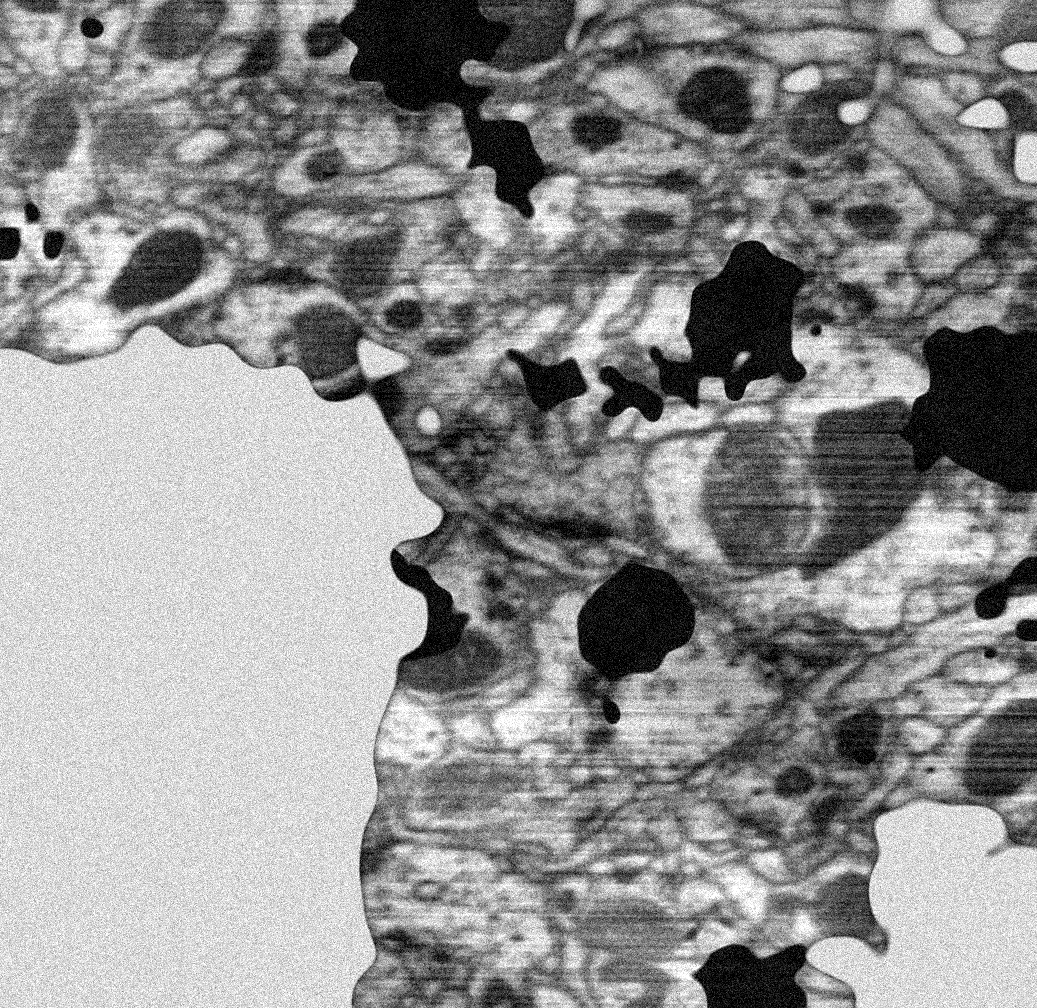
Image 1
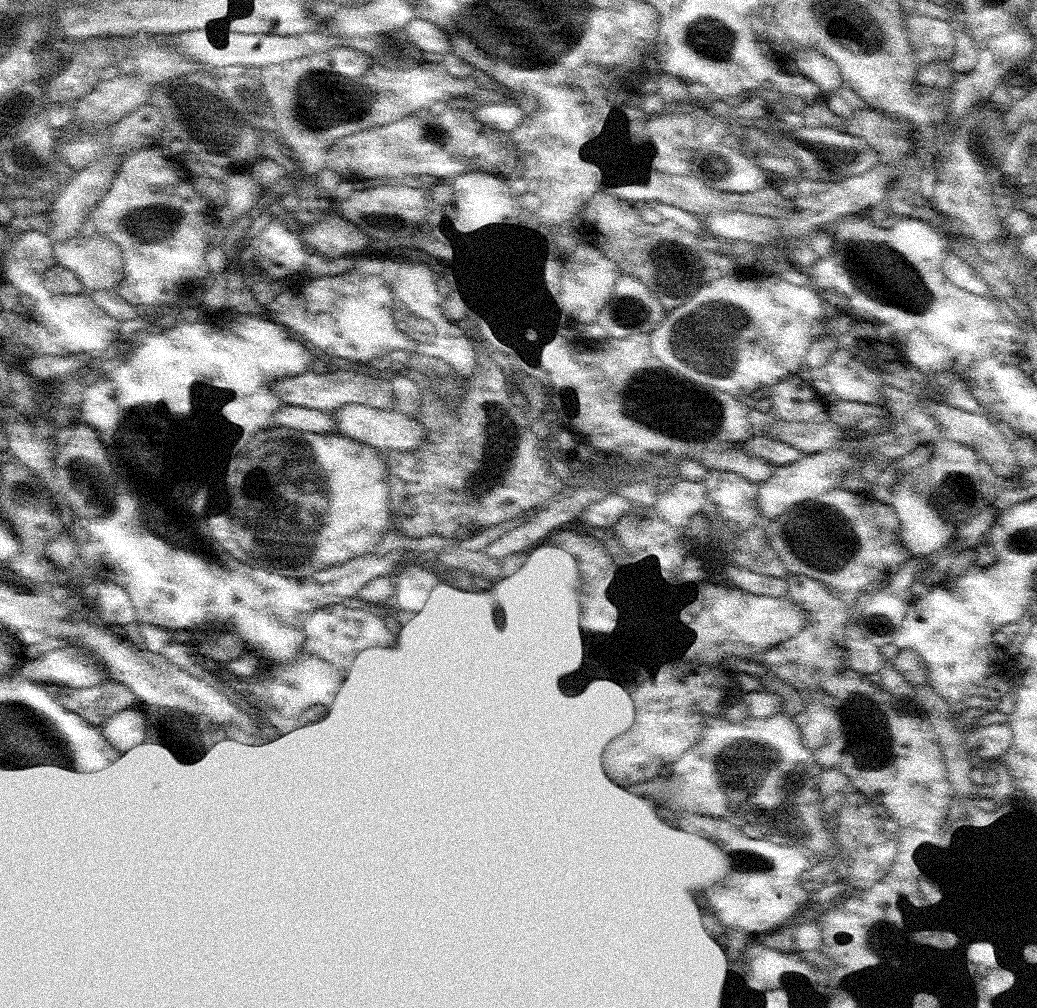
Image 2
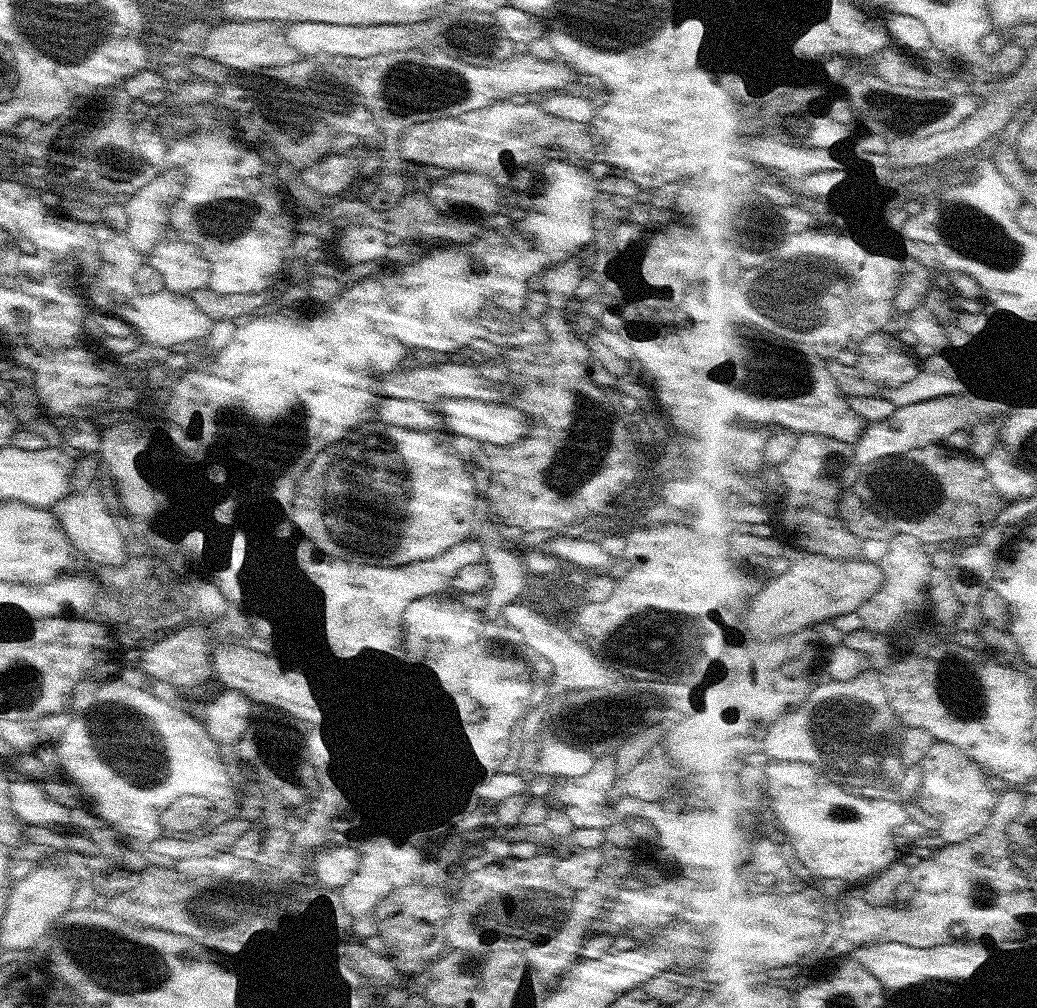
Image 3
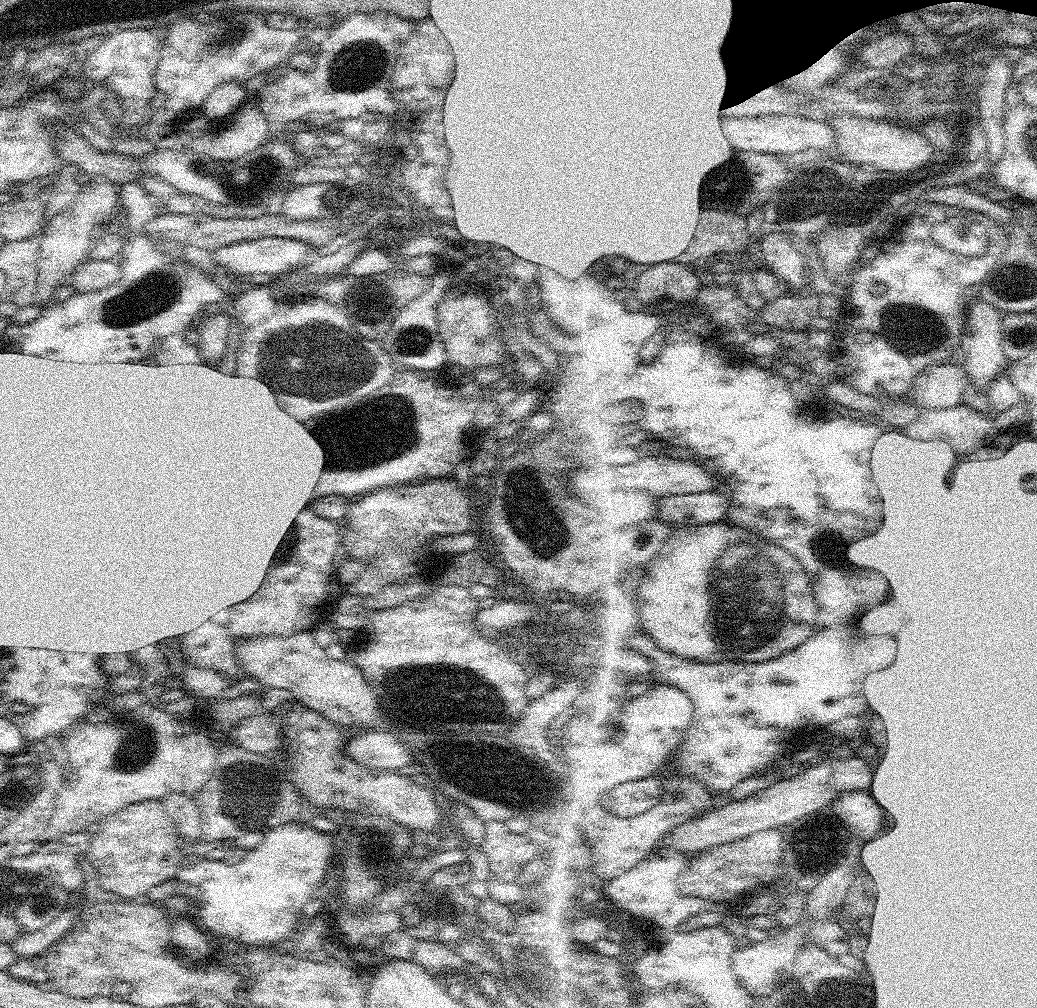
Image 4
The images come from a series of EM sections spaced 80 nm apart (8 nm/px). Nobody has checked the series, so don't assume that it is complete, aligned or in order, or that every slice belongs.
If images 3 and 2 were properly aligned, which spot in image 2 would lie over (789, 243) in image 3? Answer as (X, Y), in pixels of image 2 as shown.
(706, 287)

